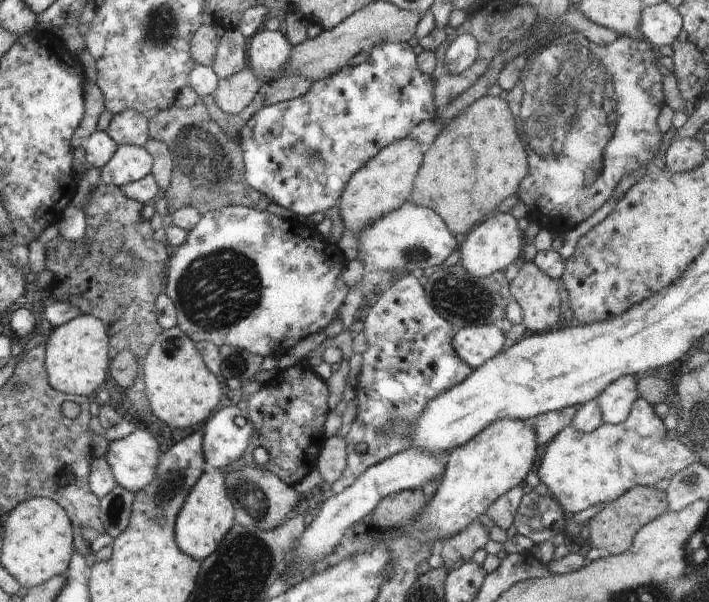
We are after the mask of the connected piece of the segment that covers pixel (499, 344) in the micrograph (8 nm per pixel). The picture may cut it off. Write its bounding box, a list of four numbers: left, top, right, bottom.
[451,323,509,369]

